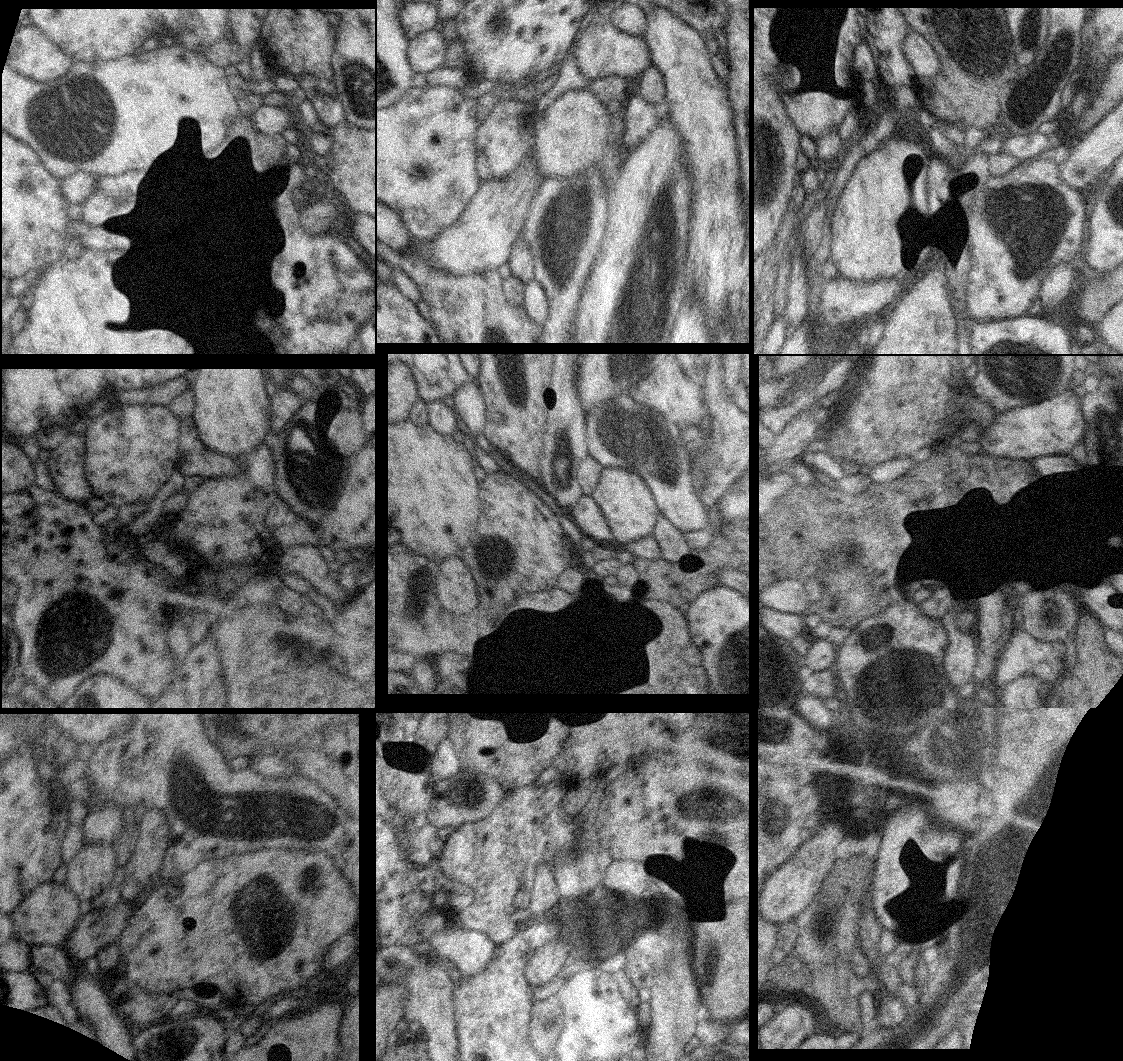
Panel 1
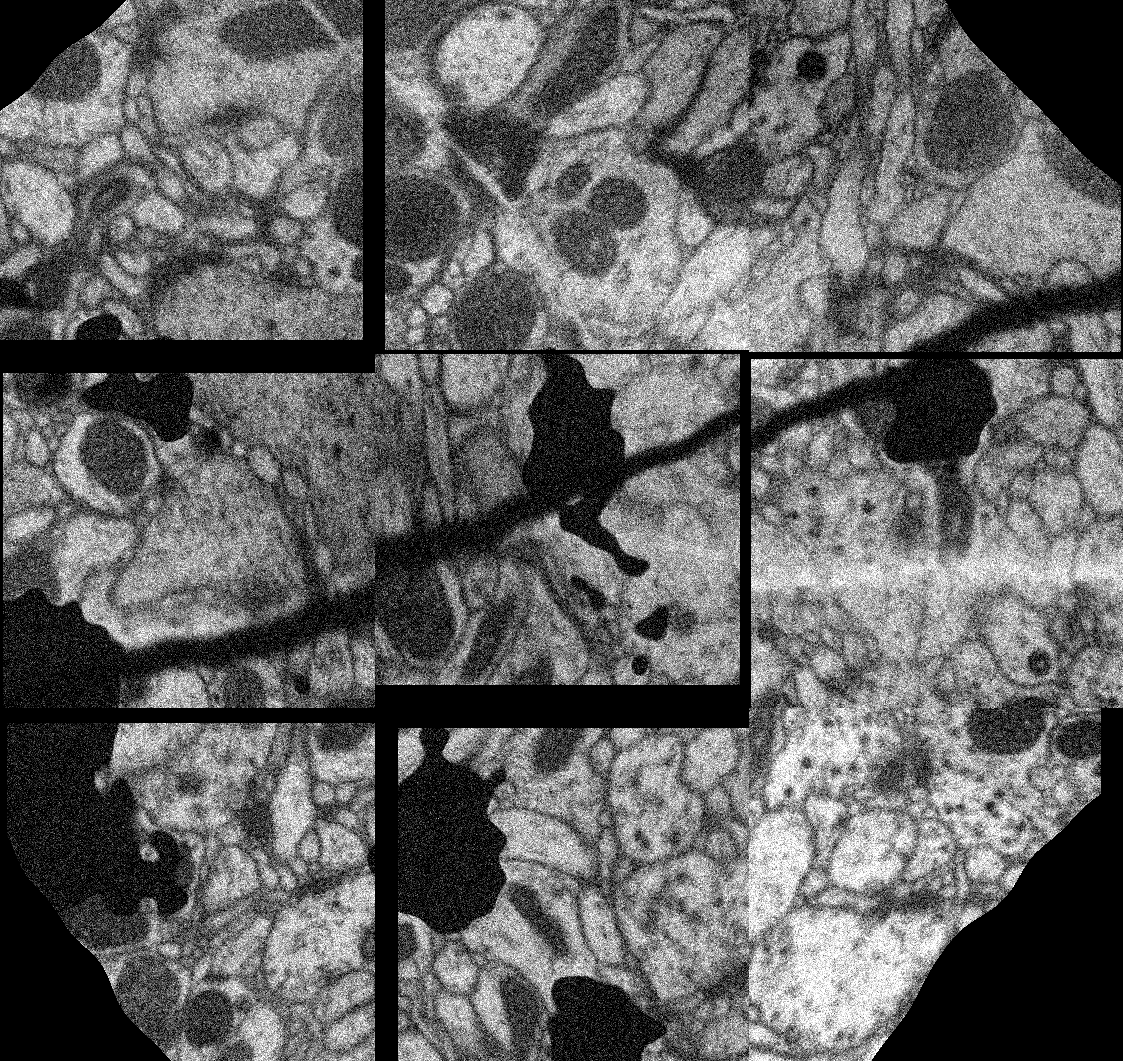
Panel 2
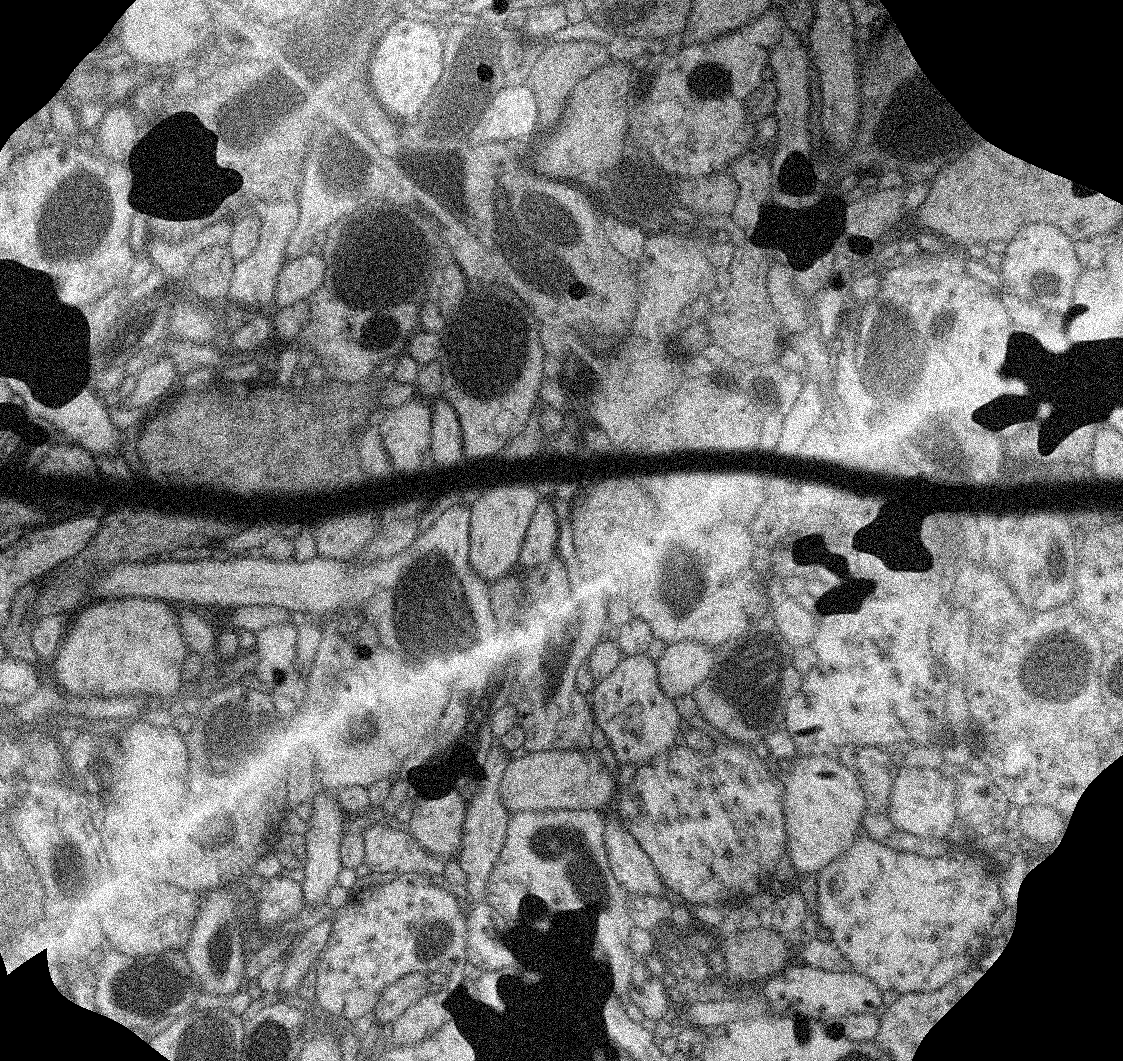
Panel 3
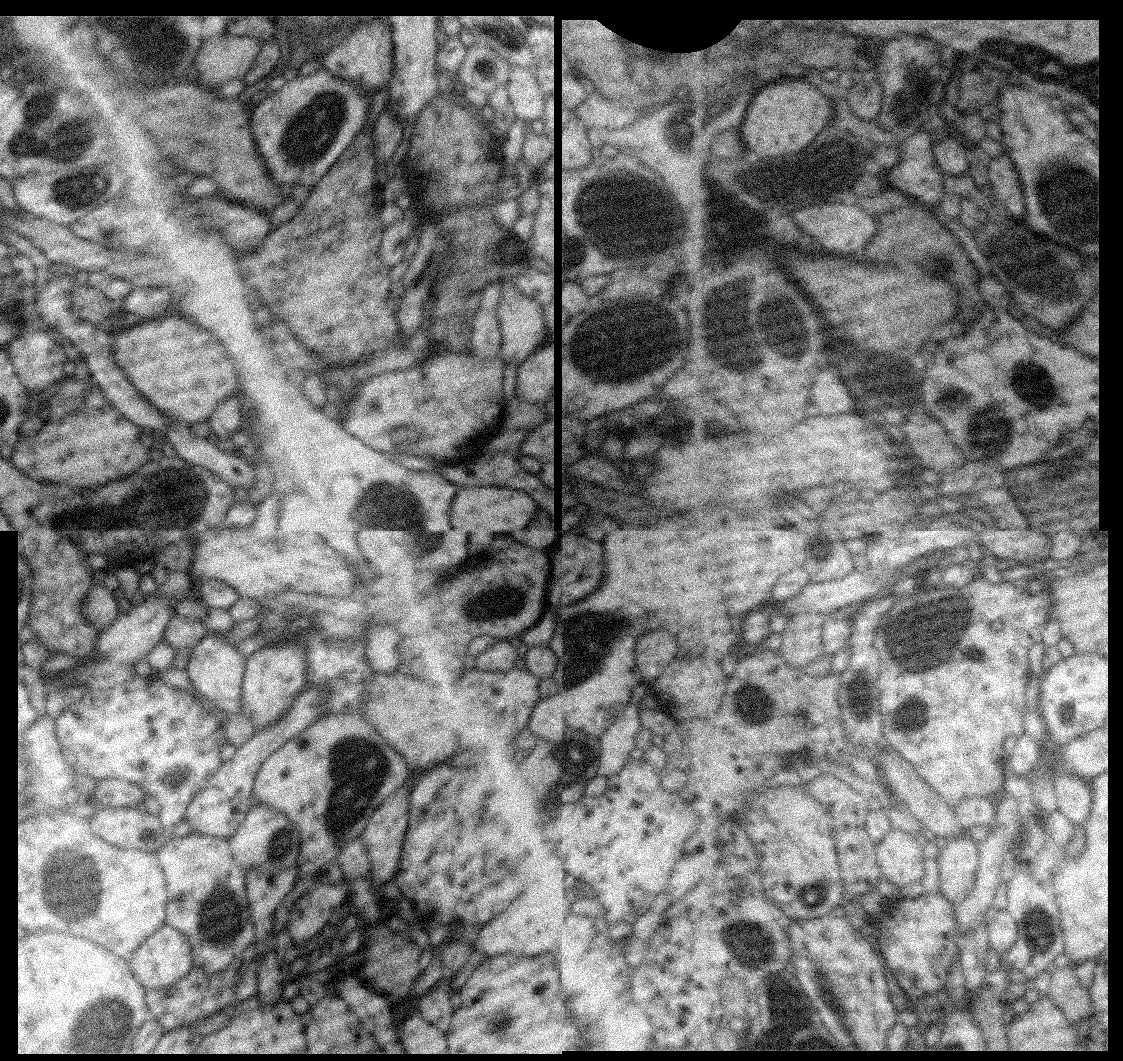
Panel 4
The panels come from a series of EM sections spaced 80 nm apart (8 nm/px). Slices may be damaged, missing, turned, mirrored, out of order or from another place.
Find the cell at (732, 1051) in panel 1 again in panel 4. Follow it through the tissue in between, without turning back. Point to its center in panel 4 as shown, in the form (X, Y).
(1048, 283)

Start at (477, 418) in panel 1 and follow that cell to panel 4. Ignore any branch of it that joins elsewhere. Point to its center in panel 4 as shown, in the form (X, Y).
(501, 657)

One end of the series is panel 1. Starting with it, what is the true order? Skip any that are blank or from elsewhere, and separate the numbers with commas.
1, 2, 3, 4

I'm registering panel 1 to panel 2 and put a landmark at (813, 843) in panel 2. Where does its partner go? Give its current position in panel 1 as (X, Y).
(198, 430)

